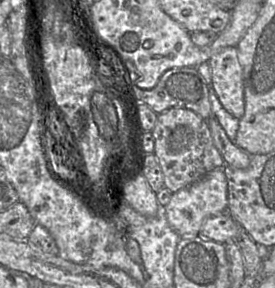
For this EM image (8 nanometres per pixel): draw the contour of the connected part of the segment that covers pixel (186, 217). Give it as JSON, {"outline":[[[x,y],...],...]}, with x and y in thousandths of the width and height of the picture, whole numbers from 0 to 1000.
{"outline":[[[815,583],[782,587],[695,642],[629,670],[618,701],[593,719],[593,743],[615,785],[655,826],[724,816],[738,771],[771,750],[825,736],[829,635]]]}

